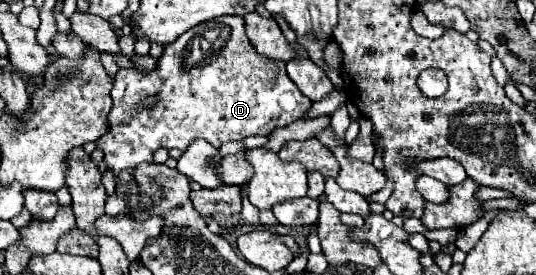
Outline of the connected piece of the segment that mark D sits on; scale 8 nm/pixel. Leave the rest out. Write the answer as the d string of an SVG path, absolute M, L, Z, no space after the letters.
M221 16L181 34L175 42L163 48L155 70L141 72L135 68L121 68L115 76L111 98L113 108L109 116L121 116L121 120L109 122L107 134L101 136L95 146L105 154L103 162L115 176L125 168L151 162L153 152L159 148L179 148L185 152L189 144L199 138L221 148L225 142L241 140L245 136L265 136L275 128L302 118L311 108L311 100L289 80L285 62L269 60L257 54L253 44L249 44L241 16Z

